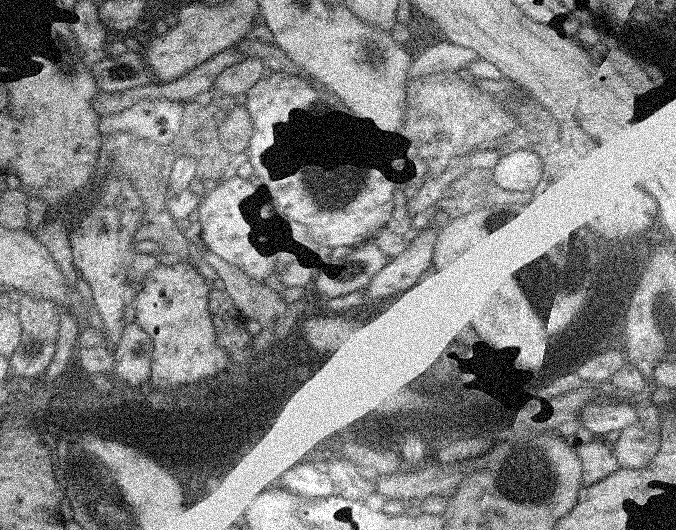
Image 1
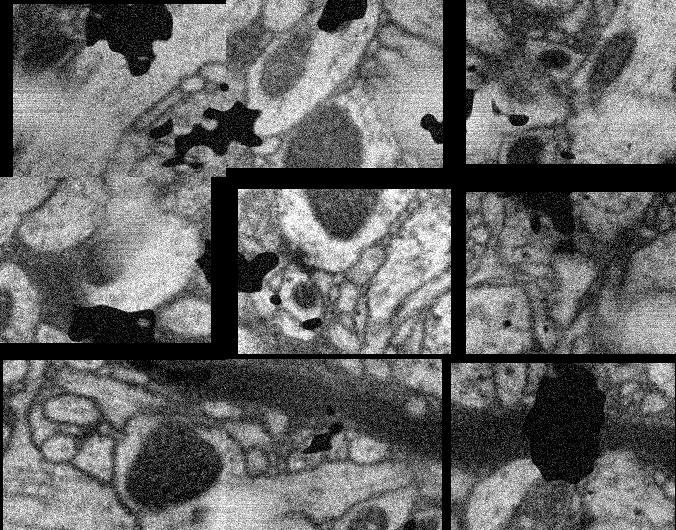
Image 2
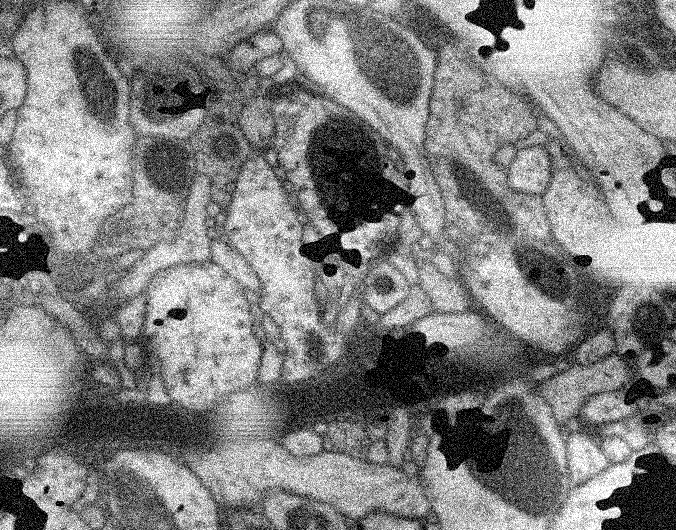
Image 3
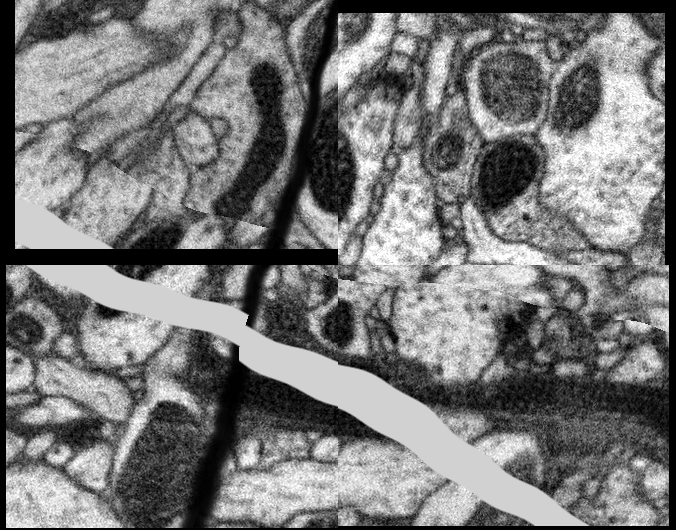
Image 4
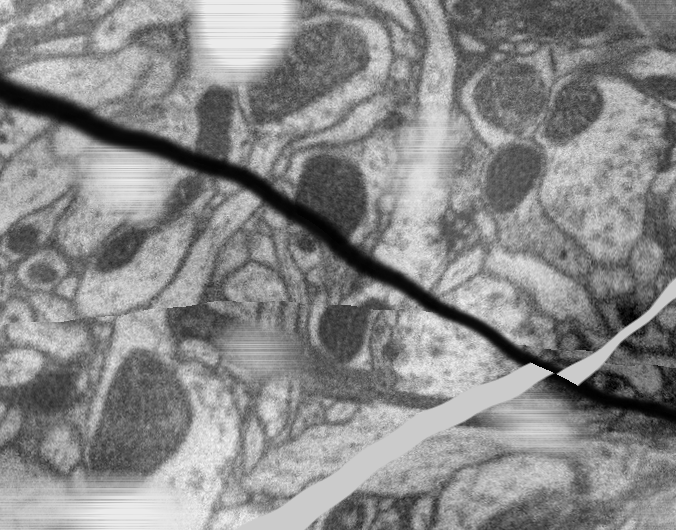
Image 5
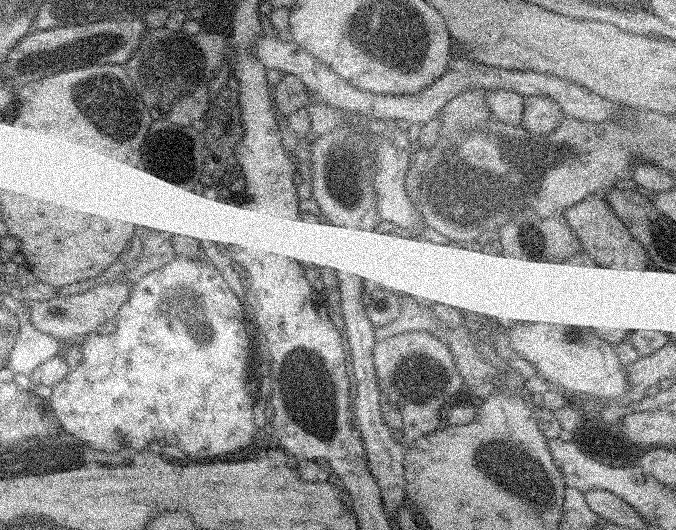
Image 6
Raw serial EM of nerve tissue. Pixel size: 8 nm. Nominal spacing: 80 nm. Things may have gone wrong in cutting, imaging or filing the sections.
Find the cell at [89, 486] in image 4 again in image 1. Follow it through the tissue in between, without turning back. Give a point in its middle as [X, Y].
[598, 463]

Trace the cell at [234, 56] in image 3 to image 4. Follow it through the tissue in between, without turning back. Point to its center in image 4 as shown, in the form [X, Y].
[418, 23]

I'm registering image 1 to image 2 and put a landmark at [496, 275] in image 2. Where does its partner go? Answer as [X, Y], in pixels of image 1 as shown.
[164, 252]

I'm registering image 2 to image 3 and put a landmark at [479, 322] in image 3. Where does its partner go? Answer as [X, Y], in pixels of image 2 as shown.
[179, 310]

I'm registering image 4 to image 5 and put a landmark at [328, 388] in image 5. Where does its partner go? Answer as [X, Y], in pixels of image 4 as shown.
[312, 424]

